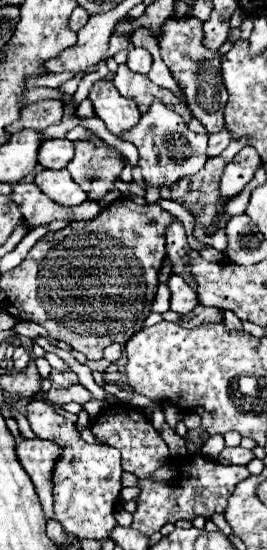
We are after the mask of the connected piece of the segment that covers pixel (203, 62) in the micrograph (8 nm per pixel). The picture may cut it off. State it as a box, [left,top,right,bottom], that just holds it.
[161,16,227,134]

